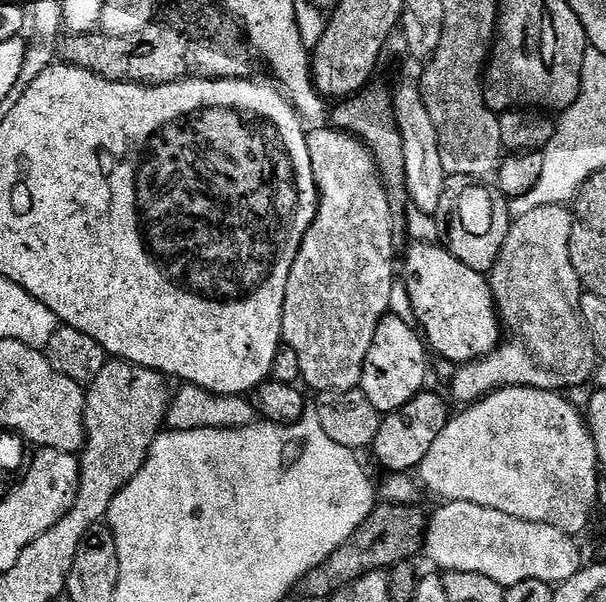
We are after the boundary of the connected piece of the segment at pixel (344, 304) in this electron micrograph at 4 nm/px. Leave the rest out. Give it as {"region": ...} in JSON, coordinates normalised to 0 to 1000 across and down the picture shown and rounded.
{"region":[[[543,208],[510,216],[508,239],[528,339],[512,380],[505,380],[505,394],[498,394],[492,427],[485,427],[479,467],[472,467],[465,563],[475,580],[492,586],[503,645],[517,643],[521,653],[584,650],[594,641],[617,553],[645,512],[640,508],[647,503],[647,342],[627,299],[620,262],[594,233]]]}

